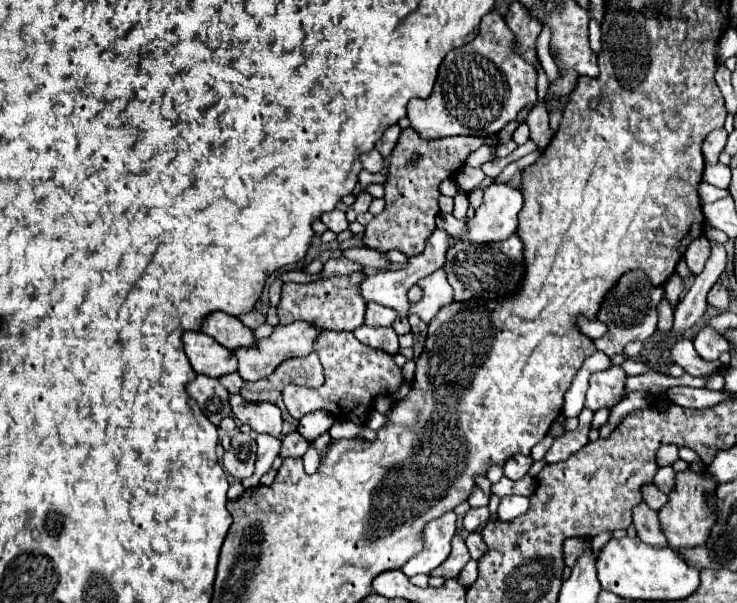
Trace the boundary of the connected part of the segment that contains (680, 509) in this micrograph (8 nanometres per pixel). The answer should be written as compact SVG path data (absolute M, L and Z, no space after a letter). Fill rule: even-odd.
M677 472L675 474L675 488L667 494L667 504L659 510L661 530L667 536L667 542L673 550L679 548L693 548L705 544L709 538L709 526L713 526L713 510L705 502L705 492L713 490L713 480L705 472Z

